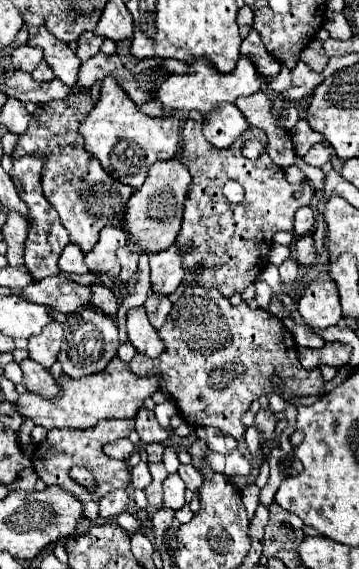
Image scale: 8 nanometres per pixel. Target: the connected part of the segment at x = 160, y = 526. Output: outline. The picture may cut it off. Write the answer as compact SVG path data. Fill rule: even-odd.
M163 507L163 509L157 509L155 515L151 517L153 529L155 529L155 539L157 539L159 549L163 549L163 535L165 535L165 531L171 527L171 523L173 523L173 513L175 513L175 511Z

